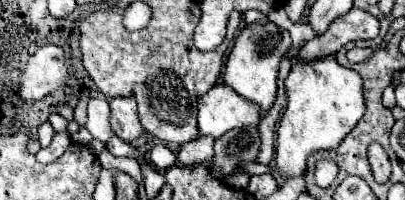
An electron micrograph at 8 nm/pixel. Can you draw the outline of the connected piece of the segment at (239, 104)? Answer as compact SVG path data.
M224 83L214 85L198 99L198 129L202 135L222 137L230 129L256 127L260 121L260 107L250 99L234 93Z

